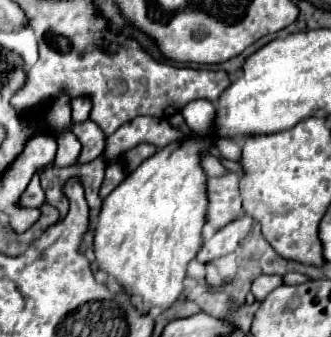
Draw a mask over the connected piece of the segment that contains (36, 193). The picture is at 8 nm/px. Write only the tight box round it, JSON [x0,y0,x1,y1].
[21,164,53,207]

